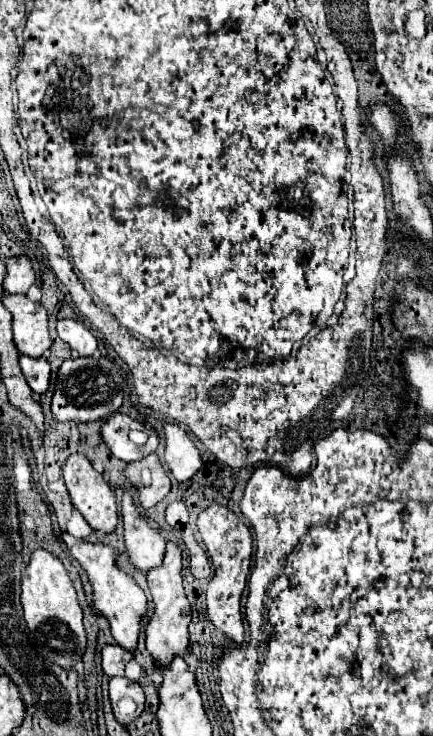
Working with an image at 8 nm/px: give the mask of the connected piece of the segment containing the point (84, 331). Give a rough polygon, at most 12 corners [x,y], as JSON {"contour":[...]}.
{"contour":[[57,321],[57,333],[81,357],[97,349],[79,321]]}

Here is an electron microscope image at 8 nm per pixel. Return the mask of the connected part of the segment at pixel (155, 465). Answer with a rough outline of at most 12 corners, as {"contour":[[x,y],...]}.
{"contour":[[155,453],[129,463],[125,473],[139,503],[155,507],[171,479]]}

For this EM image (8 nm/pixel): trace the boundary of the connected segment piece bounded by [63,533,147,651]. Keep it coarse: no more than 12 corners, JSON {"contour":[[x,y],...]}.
{"contour":[[63,533],[111,635],[135,651],[147,597],[119,551]]}

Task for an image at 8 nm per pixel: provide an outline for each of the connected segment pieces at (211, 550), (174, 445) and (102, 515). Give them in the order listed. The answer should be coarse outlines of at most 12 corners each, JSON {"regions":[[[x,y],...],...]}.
{"regions":[[[213,503],[197,529],[215,567],[209,619],[243,643],[241,617],[251,531]],[[177,423],[165,425],[165,463],[177,481],[203,469],[199,449]],[[81,453],[63,479],[73,505],[95,531],[115,531],[117,499]]]}

